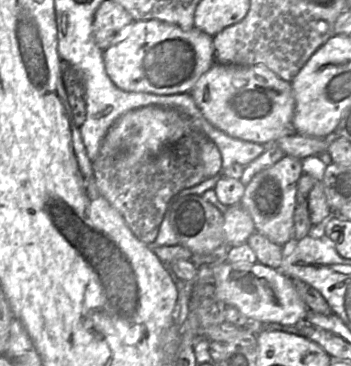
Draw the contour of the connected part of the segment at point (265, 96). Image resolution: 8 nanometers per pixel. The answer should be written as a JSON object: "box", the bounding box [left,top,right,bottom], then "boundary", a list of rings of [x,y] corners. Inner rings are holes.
{"box":[190,63,295,146],"boundary":[[[214,63],[197,81],[190,95],[211,125],[233,138],[271,146],[292,128],[295,101],[291,82],[280,79],[263,66],[234,66]]]}

